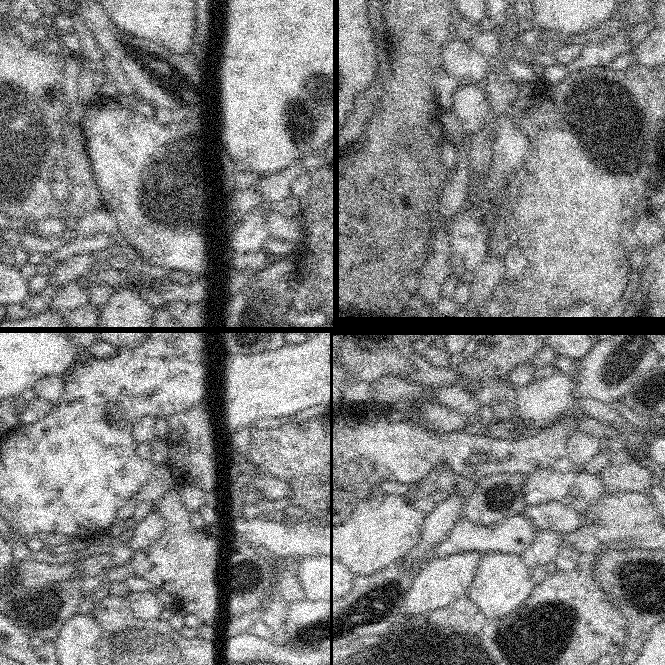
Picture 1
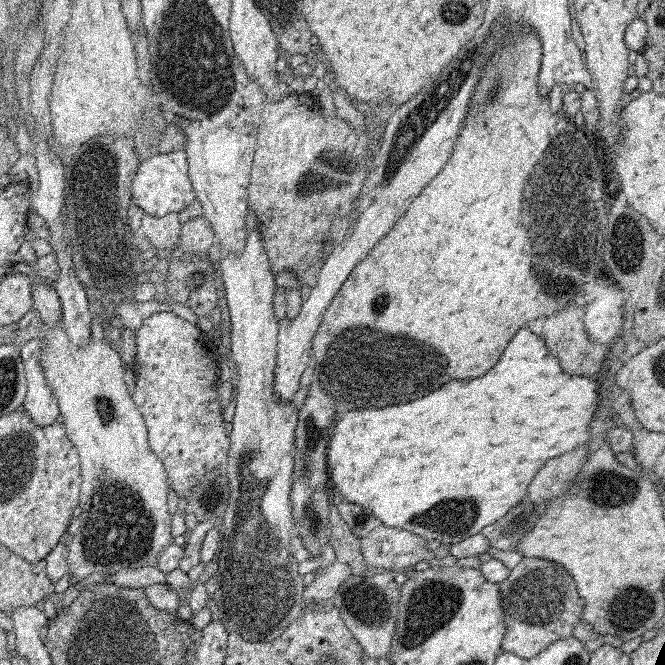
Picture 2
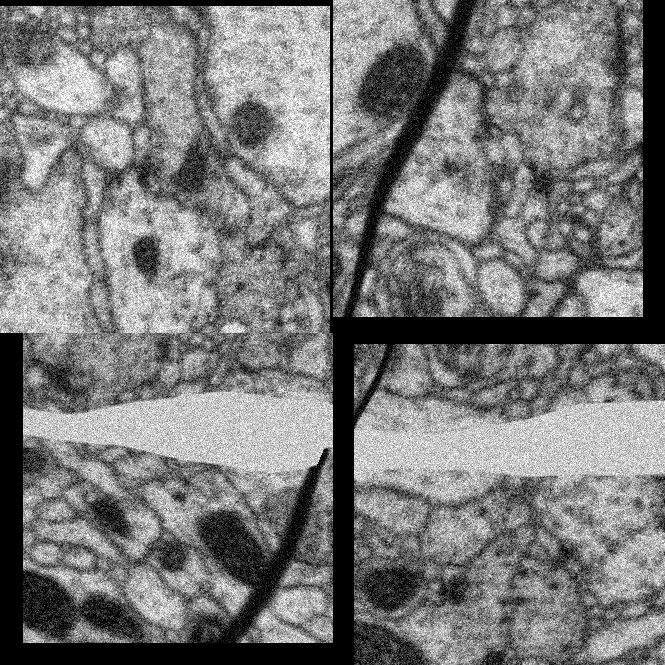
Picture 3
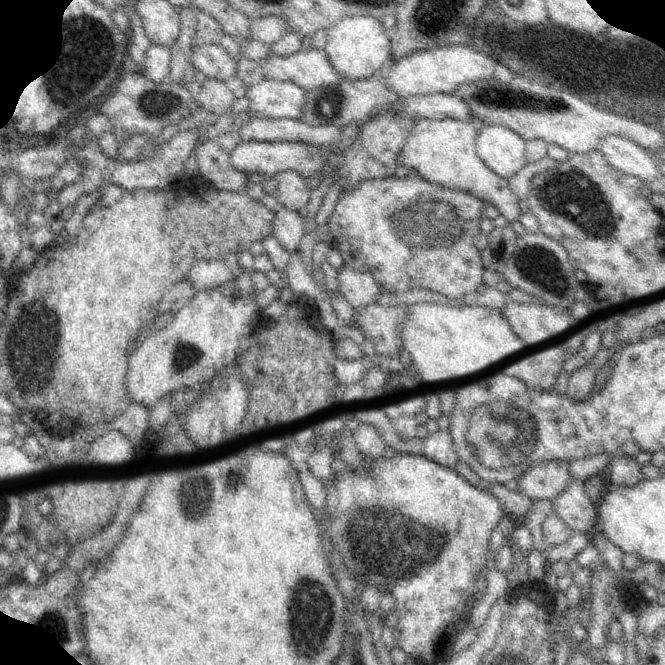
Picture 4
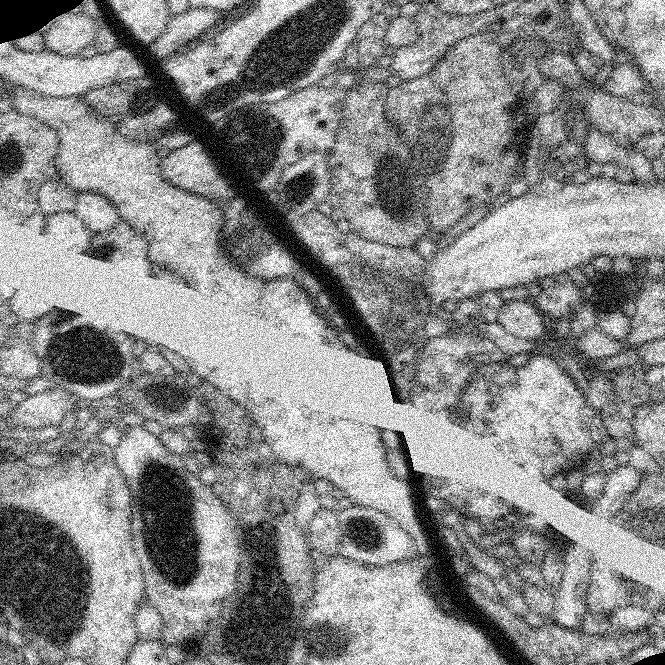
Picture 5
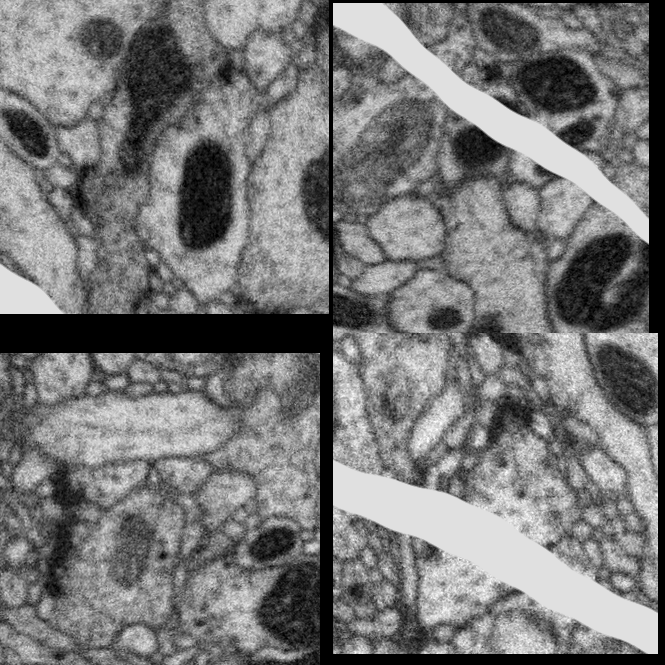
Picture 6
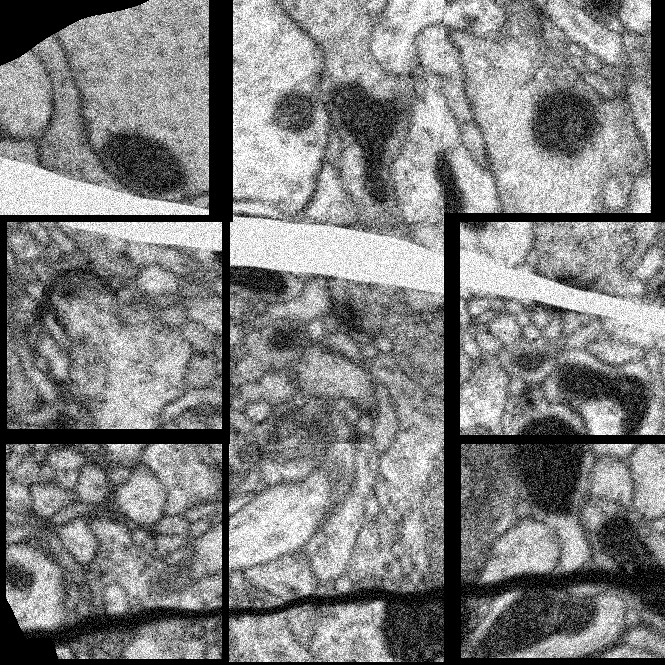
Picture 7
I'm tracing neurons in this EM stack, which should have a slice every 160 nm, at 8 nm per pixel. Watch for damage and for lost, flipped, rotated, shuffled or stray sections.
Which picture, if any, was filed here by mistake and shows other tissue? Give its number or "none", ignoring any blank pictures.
2

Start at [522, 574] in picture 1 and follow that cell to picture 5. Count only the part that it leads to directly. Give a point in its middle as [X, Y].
[62, 239]

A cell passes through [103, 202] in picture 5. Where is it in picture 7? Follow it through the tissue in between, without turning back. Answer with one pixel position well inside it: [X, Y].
[612, 476]

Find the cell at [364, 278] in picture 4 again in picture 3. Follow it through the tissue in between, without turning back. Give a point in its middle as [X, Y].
[311, 358]

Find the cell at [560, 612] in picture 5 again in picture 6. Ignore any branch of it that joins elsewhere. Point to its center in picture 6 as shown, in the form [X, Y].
[441, 413]

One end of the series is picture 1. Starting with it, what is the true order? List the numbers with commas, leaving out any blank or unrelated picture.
1, 4, 3, 7, 6, 5

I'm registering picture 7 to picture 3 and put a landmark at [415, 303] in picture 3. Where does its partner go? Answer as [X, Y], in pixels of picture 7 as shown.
[234, 458]

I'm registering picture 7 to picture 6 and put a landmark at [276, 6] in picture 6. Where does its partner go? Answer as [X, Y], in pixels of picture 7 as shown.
[432, 0]

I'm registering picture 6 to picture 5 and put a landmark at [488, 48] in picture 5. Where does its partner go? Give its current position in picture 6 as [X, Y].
[53, 627]

